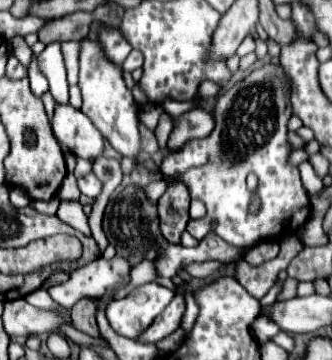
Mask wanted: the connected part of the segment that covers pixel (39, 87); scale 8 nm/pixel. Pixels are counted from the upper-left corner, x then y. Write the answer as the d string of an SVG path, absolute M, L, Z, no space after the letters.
M33 55L33 61L31 61L31 67L29 67L29 81L31 81L31 91L33 95L41 97L43 93L49 91L49 83L47 79L41 75L41 71L37 69L37 61L35 61L35 55Z

